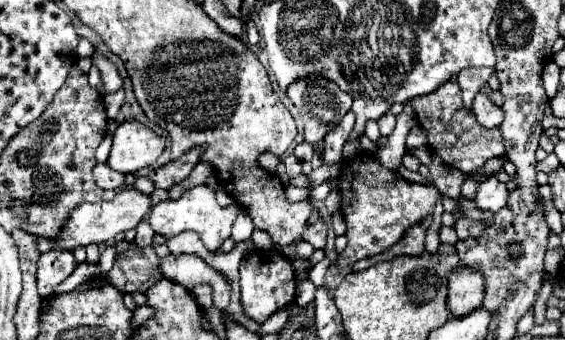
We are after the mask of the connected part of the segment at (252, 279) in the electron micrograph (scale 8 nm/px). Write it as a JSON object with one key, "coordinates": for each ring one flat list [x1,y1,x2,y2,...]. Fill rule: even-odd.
{"coordinates":[[278,251,246,255,240,261,239,274,242,309,245,315,260,324,278,309,284,309,296,297,296,277,294,277,292,261]]}

